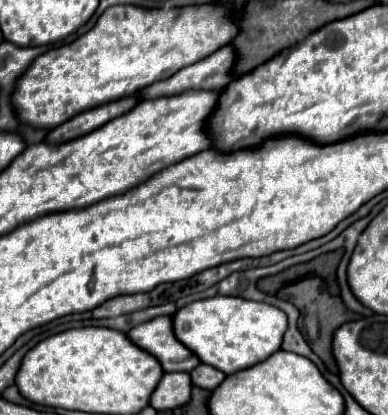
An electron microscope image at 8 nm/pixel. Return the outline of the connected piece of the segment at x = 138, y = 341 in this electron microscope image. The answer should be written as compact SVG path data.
M155 317L151 321L145 321L137 327L133 327L127 333L129 341L135 343L139 349L153 355L165 373L171 371L191 371L201 361L181 345L173 331L171 331L171 319L169 317Z

